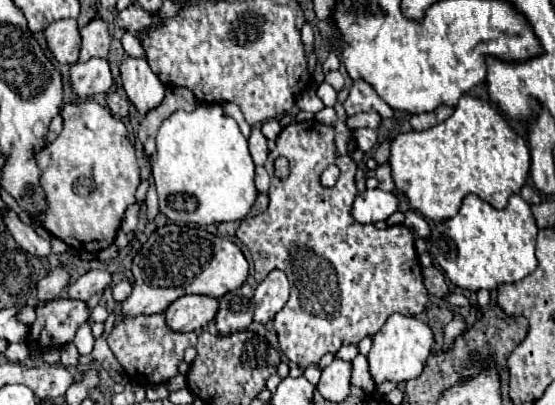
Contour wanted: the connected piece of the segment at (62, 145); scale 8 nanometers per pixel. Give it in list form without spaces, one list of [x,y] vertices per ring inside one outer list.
[[[78,101],[62,107],[64,129],[58,139],[46,145],[38,155],[38,167],[42,167],[42,187],[48,197],[48,211],[42,215],[44,229],[54,237],[62,239],[68,247],[76,251],[92,251],[98,253],[106,249],[120,229],[122,215],[128,205],[134,203],[136,187],[140,183],[138,163],[134,155],[134,145],[128,139],[126,125],[120,117],[114,117],[108,107],[102,107],[94,101]]]

